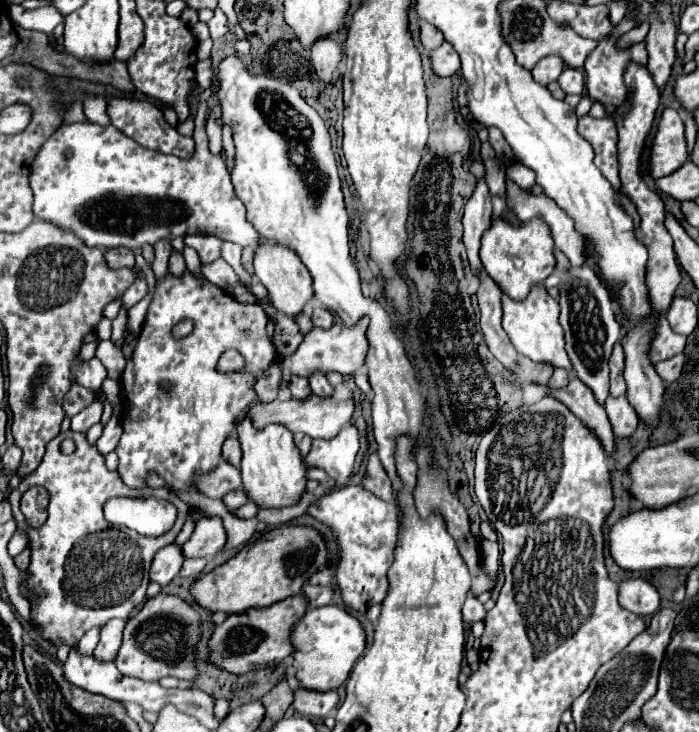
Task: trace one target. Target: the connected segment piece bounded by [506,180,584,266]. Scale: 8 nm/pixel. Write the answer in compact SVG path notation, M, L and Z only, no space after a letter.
M506 180L510 208L520 220L532 220L540 216L552 232L554 244L568 256L572 266L584 264L584 236L578 232L576 222L568 216L552 198L548 196L530 196L528 190L518 188L514 182Z

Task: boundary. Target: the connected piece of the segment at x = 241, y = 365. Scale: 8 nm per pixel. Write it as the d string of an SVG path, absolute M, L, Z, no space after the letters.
M226 350L218 360L220 372L244 372L244 368L246 368L246 360L236 350Z

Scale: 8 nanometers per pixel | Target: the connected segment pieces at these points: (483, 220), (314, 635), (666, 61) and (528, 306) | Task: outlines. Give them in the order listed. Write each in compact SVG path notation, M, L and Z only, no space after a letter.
M478 180L478 188L472 196L472 200L468 200L466 208L464 208L464 246L468 252L468 262L472 268L474 278L478 278L480 274L480 258L478 258L478 250L480 250L480 238L482 234L490 228L492 224L492 202L490 202L490 194L488 194L488 186L484 180Z
M328 604L322 608L310 608L304 620L292 630L294 644L294 668L296 678L302 688L328 692L338 690L350 676L354 662L362 656L366 648L366 630L360 620L348 612L344 606Z
M656 2L658 16L650 16L650 32L646 36L648 48L648 72L652 74L658 90L666 88L672 76L672 66L676 62L676 26L670 20L670 6Z
M536 284L528 300L524 302L514 302L514 300L508 300L508 296L502 296L502 308L504 308L502 326L510 336L510 342L522 356L528 356L530 360L540 364L550 364L552 368L564 368L568 374L572 374L572 364L564 350L564 334L558 324L560 308L558 308L558 302L548 296L544 284Z

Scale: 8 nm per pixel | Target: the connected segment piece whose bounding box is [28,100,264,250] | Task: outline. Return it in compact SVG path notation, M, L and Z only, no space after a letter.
M201 101L194 119L193 139L195 151L192 158L180 160L150 148L142 148L120 130L112 126L100 126L90 120L78 124L62 124L38 150L30 164L30 188L34 192L32 212L36 218L46 220L66 232L76 234L88 248L130 248L140 250L144 244L154 246L160 240L172 242L178 236L204 234L218 236L222 240L256 248L264 238L246 220L246 208L238 200L226 162L208 150L205 116L207 102Z

